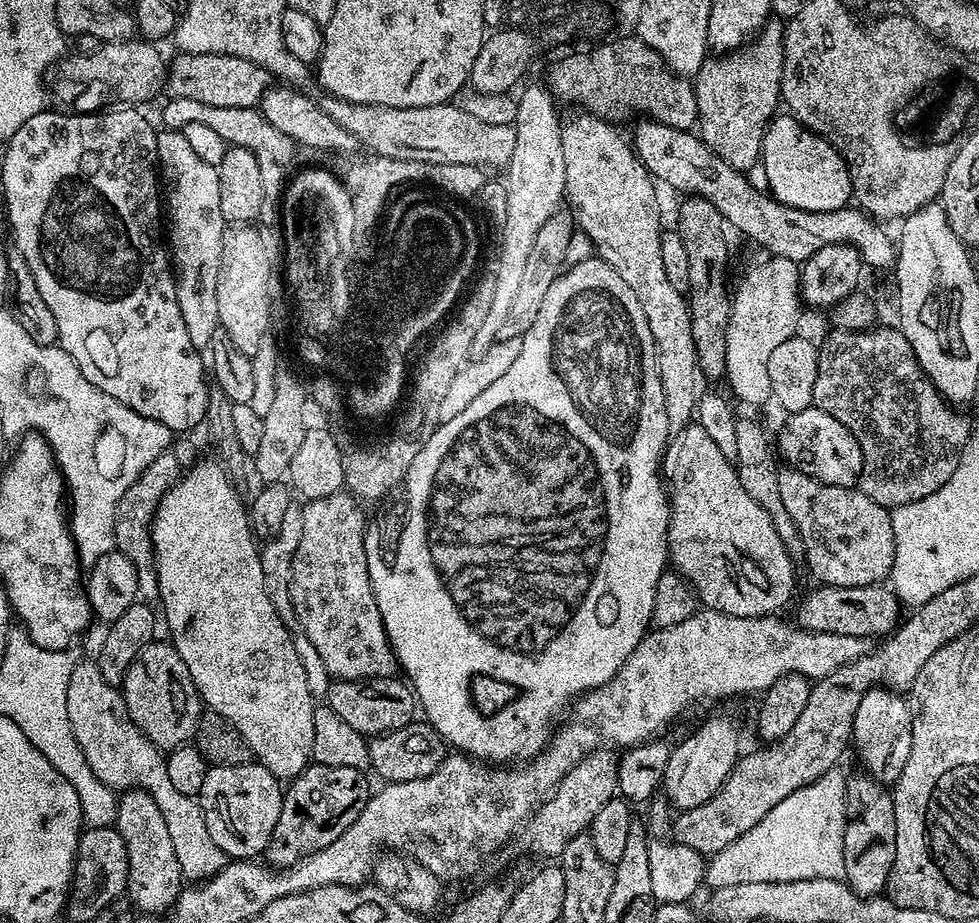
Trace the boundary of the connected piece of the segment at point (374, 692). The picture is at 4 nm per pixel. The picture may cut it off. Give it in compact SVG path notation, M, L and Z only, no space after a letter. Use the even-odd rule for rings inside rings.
M379 676L378 678L366 678L365 680L337 680L329 683L326 707L334 710L334 714L338 714L338 718L342 718L342 722L354 726L356 732L361 732L366 738L371 738L381 736L383 732L393 732L402 726L413 723L415 716L412 715L415 712L417 715L418 701L411 687L403 679L396 676Z

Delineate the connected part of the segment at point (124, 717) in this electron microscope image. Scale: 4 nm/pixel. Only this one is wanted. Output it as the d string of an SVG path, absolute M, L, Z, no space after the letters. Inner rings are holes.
M81 659L70 674L66 714L70 717L70 730L74 730L78 746L82 746L82 754L86 762L90 762L90 770L98 774L105 786L113 790L142 788L150 794L150 798L154 798L158 810L162 810L162 818L166 821L170 842L174 846L174 854L178 854L178 866L185 881L210 880L224 869L225 854L218 850L214 838L210 838L199 803L191 796L178 794L166 771L165 753L156 748L154 742L138 730L138 726L134 726L126 710L123 691L117 685L108 684L106 678L102 678L102 670L98 670L91 659Z

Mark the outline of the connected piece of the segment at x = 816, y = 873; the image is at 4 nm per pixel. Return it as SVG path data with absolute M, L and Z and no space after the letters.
M839 767L826 770L814 782L794 790L790 798L782 798L758 826L746 830L746 834L739 836L730 846L726 846L724 853L714 854L704 869L704 884L709 889L721 888L726 883L724 876L724 859L732 856L733 877L743 877L745 881L754 882L784 882L791 880L809 880L810 878L834 878L844 880L844 859L842 846L844 845L844 827L846 826L846 783L845 773L840 773Z

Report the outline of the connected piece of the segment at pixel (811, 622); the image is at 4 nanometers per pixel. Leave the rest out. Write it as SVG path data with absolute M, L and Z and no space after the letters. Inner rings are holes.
M826 584L816 586L816 589L801 602L794 620L799 627L807 628L810 632L884 638L897 627L901 619L900 611L902 605L896 599L896 593L891 587L871 584L857 588L843 588Z

